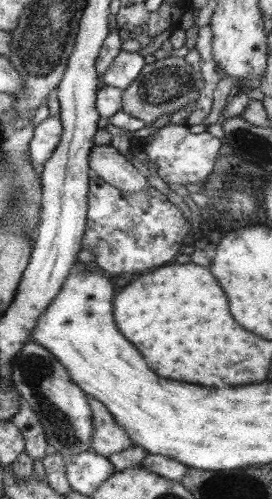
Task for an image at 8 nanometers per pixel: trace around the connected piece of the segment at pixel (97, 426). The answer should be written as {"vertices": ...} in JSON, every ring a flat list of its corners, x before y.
{"vertices":[[89,397,92,409,93,434,90,449,99,456,109,458,132,448,128,434,114,420,110,411,94,397]]}

